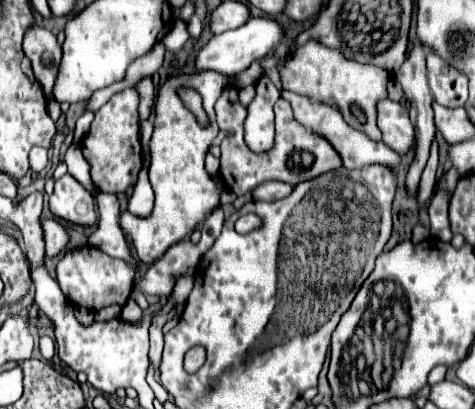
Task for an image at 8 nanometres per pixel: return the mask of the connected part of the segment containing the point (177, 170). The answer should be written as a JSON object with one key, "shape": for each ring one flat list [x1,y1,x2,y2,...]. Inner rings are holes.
{"shape":[[204,71,204,75,178,75,170,77,158,93,156,103,156,121,154,121,154,135,150,141,150,155,152,163,148,169,152,189,156,193,154,209,148,217,132,217,128,211,120,215,120,227,124,235,130,235,138,259,142,263,154,263,162,257,168,247,182,241,186,235,194,231,194,227,220,203,220,191,216,183,204,169,204,157,218,135,214,103,218,101,224,87,228,87,230,79,224,75,212,75,212,71],[178,89,196,89,202,97,202,107,208,115,208,127,202,127,192,111,188,111,178,97]]}

